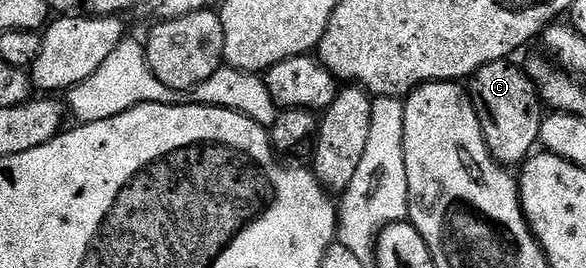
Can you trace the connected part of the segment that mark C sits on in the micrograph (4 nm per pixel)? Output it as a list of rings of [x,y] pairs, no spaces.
[[[506,59],[485,64],[476,70],[469,81],[470,97],[480,116],[488,151],[497,162],[506,167],[518,166],[530,156],[540,142],[545,118],[537,86],[522,68],[520,70],[513,63]]]

